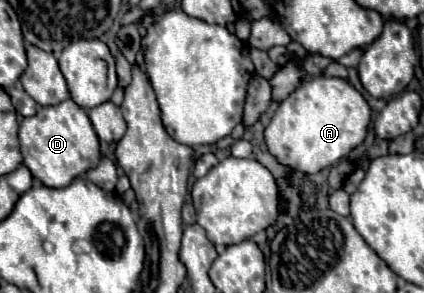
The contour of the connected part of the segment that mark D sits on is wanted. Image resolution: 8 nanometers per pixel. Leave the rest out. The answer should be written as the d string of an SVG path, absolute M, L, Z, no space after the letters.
M66 99L52 107L40 107L36 115L20 121L20 149L24 165L32 177L40 179L46 187L66 187L72 179L84 175L100 161L100 141L90 127L90 119L82 107Z

